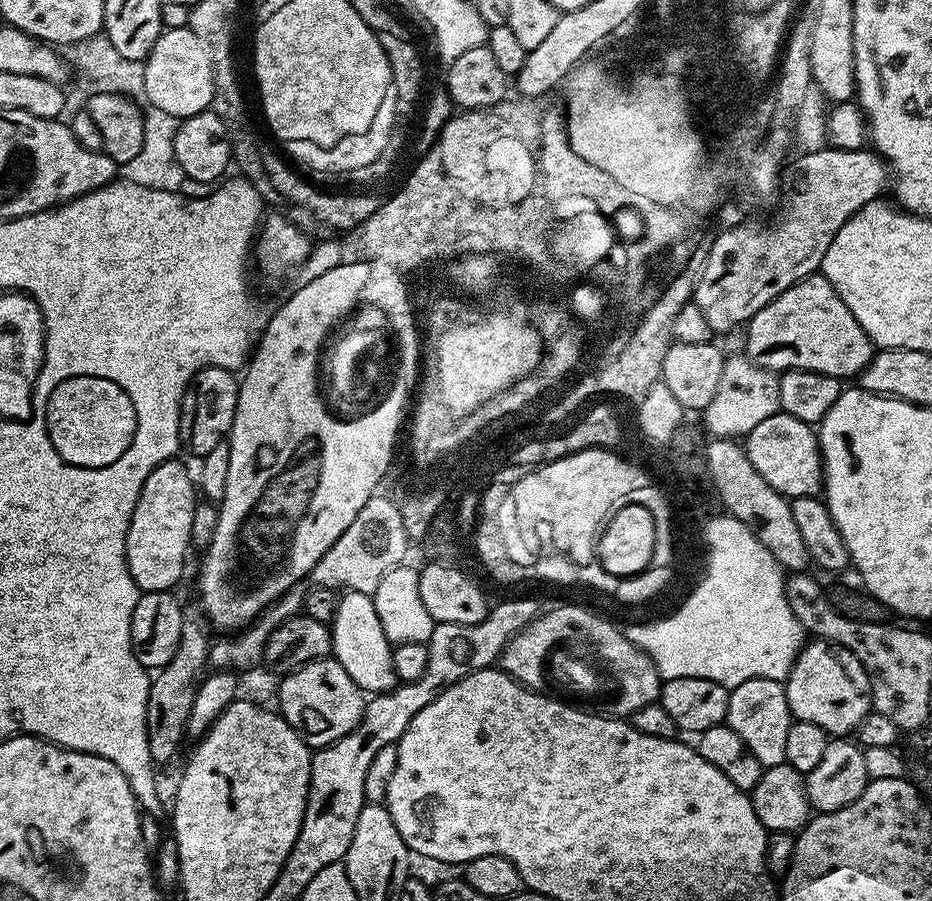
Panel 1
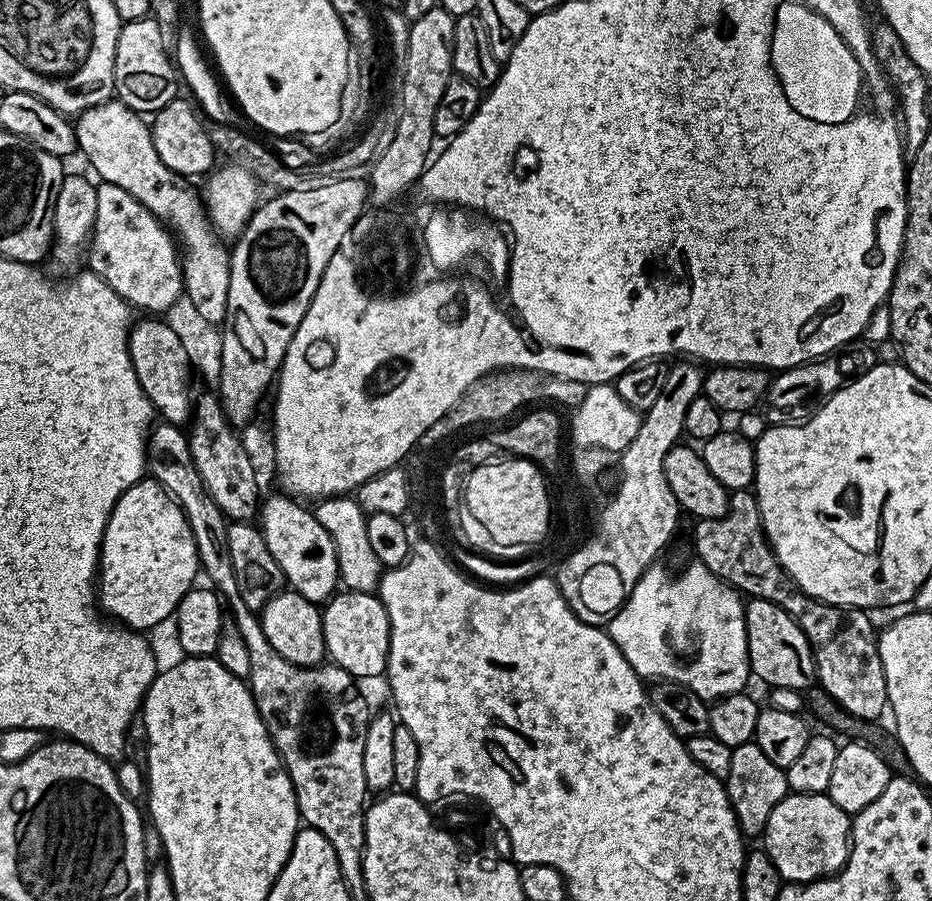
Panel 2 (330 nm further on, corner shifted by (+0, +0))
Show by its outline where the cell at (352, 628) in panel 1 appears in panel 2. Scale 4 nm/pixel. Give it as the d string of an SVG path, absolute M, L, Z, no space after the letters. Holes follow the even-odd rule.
M279 494L263 501L258 513L258 524L266 538L266 546L270 546L270 554L274 554L274 562L282 570L287 587L293 592L302 594L317 606L332 599L340 584L338 558L334 554L334 542L326 530L322 530L322 522L316 520L315 511L303 508L291 495Z

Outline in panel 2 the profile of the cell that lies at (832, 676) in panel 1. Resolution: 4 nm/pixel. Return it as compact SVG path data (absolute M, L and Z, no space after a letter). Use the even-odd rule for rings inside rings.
M752 598L745 603L744 621L748 635L748 667L764 686L798 688L807 690L816 680L816 663L812 647L796 619L785 608L774 602Z

